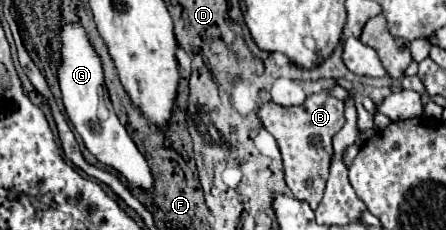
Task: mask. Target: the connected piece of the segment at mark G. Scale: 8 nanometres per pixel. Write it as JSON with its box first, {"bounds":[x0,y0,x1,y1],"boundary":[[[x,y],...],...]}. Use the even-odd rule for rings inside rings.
{"bounds":[58,23,154,191],"boundary":[[[66,23],[60,31],[60,65],[58,65],[58,83],[62,89],[62,101],[64,109],[68,113],[70,123],[80,133],[86,149],[104,165],[114,167],[118,173],[122,173],[134,187],[140,187],[144,191],[150,191],[154,185],[150,167],[142,153],[136,149],[134,141],[130,139],[126,127],[118,121],[108,97],[106,97],[106,83],[104,83],[104,69],[98,53],[94,51],[90,37],[86,29],[80,23]],[[100,97],[106,97],[106,105],[110,109],[110,117],[106,121],[100,121],[96,117],[96,109],[100,103]]]}

